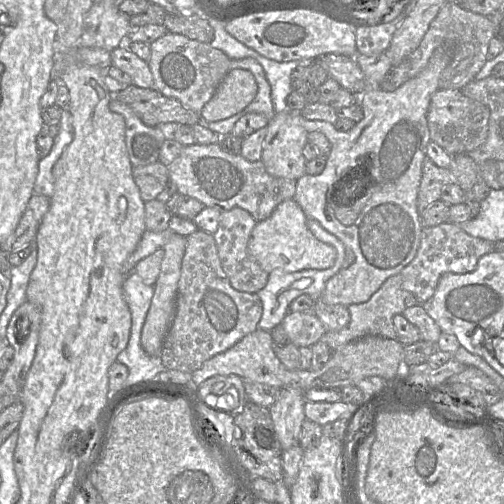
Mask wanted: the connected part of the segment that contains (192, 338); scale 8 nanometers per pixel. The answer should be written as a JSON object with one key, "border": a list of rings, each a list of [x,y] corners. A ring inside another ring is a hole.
{"border":[[[198,229],[186,238],[175,317],[162,346],[161,360],[166,370],[192,373],[206,360],[258,329],[262,303],[257,293],[241,292],[231,286],[222,268],[213,234]]]}

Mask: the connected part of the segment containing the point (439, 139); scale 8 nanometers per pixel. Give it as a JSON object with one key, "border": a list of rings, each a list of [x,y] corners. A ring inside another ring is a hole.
{"border":[[[438,89],[431,97],[427,113],[430,140],[451,156],[467,154],[480,147],[487,139],[489,108],[466,97],[460,89]]]}

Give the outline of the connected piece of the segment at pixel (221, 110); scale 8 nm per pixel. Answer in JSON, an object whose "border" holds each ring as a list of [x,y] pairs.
{"border":[[[241,68],[232,69],[202,108],[201,119],[206,123],[227,119],[243,111],[256,94],[257,83],[253,74]]]}

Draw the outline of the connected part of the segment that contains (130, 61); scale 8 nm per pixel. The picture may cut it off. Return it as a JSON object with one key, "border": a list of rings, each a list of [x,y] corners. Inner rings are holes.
{"border":[[[117,47],[111,51],[111,64],[127,73],[132,84],[141,88],[153,88],[153,75],[148,62],[129,49]]]}

